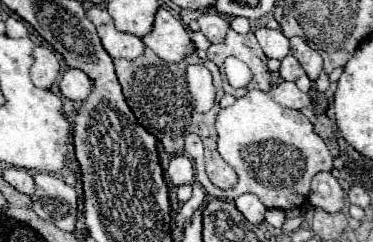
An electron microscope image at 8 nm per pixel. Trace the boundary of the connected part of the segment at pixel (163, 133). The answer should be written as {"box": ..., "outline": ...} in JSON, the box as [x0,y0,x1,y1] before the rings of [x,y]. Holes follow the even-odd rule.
{"box":[114,49,238,189],"outline":[[[146,49],[142,57],[138,59],[132,59],[132,61],[126,61],[126,59],[116,59],[114,61],[116,65],[116,75],[118,75],[118,81],[122,85],[122,91],[124,91],[124,97],[130,105],[130,109],[134,111],[136,119],[164,145],[164,149],[168,153],[184,153],[184,137],[188,133],[198,133],[204,141],[204,147],[206,151],[210,153],[210,165],[208,165],[208,177],[210,181],[220,187],[220,189],[230,189],[234,187],[234,183],[238,181],[238,175],[232,167],[226,165],[226,161],[218,155],[216,151],[216,129],[214,129],[214,119],[218,115],[218,101],[220,97],[224,95],[222,91],[222,81],[220,81],[220,71],[218,67],[212,63],[212,61],[204,61],[200,59],[196,53],[188,55],[184,61],[180,63],[166,63],[164,59],[160,59],[158,55],[154,55],[154,51]],[[190,63],[202,63],[210,69],[212,77],[214,77],[214,85],[216,85],[216,91],[218,91],[218,99],[214,103],[214,107],[208,111],[208,113],[198,113],[194,109],[194,101],[192,101],[192,95],[188,91],[188,85],[186,85],[186,67]]]}

